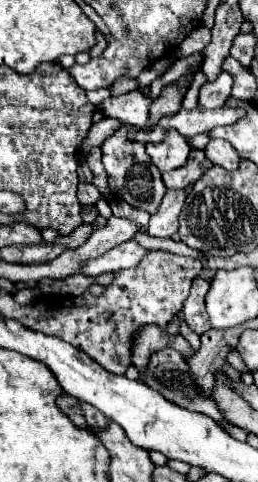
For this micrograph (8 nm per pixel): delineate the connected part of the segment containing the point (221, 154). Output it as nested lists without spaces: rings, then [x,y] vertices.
[[[210,140],[208,146],[206,146],[206,156],[212,164],[218,164],[222,166],[224,170],[238,170],[240,166],[240,156],[236,152],[236,148],[232,144],[226,144],[224,140]]]

